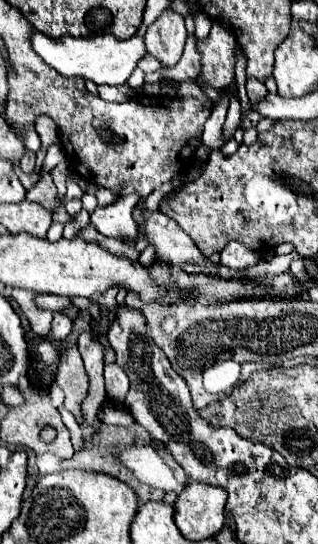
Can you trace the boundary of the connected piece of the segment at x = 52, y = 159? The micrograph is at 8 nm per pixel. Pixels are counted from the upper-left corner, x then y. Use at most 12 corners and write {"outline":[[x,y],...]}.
{"outline":[[61,144],[49,146],[41,172],[51,170],[61,160],[65,152]]}

